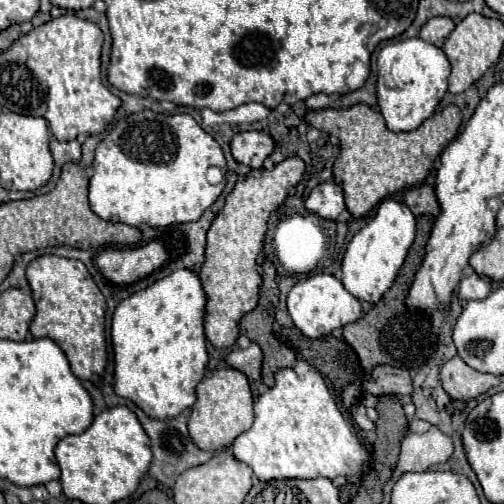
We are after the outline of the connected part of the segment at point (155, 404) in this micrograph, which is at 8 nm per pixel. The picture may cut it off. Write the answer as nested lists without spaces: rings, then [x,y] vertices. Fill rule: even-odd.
[[[176,270],[152,286],[122,300],[112,316],[112,350],[114,350],[114,392],[132,400],[152,420],[170,420],[192,408],[196,402],[196,384],[202,380],[208,352],[204,336],[206,294],[200,278],[192,270]]]

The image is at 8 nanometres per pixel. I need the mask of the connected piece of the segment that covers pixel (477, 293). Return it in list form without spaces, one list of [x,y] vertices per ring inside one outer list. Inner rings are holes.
[[[468,274],[460,280],[460,286],[458,286],[458,298],[462,302],[468,302],[468,300],[482,300],[490,294],[492,290],[492,280],[486,278],[486,276],[478,276],[478,274]]]

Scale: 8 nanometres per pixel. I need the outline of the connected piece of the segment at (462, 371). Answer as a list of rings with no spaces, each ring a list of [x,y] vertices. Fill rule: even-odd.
[[[460,356],[448,360],[440,370],[444,392],[452,400],[472,400],[498,384],[498,376],[472,370]]]

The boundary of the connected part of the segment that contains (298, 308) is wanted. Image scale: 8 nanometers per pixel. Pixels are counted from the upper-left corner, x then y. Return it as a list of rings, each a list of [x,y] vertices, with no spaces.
[[[314,274],[308,276],[292,286],[286,298],[288,314],[294,322],[294,326],[308,338],[320,338],[330,334],[332,330],[356,322],[362,316],[362,306],[358,298],[354,298],[340,280],[336,280],[332,274]]]

